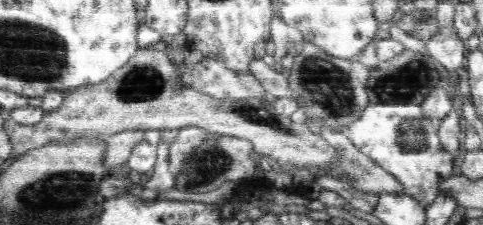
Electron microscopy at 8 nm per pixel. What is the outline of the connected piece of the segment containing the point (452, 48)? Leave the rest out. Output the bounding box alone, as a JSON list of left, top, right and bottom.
[426,25,467,72]

